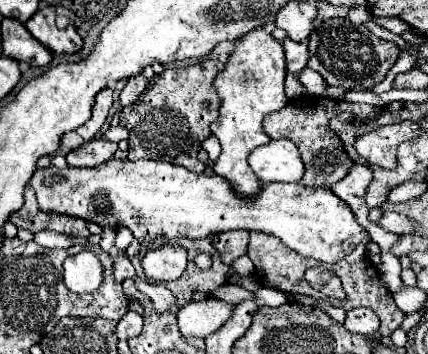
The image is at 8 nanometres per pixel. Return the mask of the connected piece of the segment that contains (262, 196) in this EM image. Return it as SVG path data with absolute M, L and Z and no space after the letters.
M111 158L95 168L37 168L31 186L37 194L39 208L51 214L67 214L83 220L93 220L99 226L113 224L113 228L127 226L139 242L155 242L157 238L179 240L179 238L205 238L227 230L259 230L271 236L277 236L283 244L291 246L291 250L301 256L315 258L323 264L337 264L347 254L355 250L357 244L371 242L369 232L355 220L351 208L329 188L305 188L301 184L263 184L261 190L245 200L241 198L229 180L221 176L205 176L195 174L183 166L175 166L171 162L157 160L117 160Z

